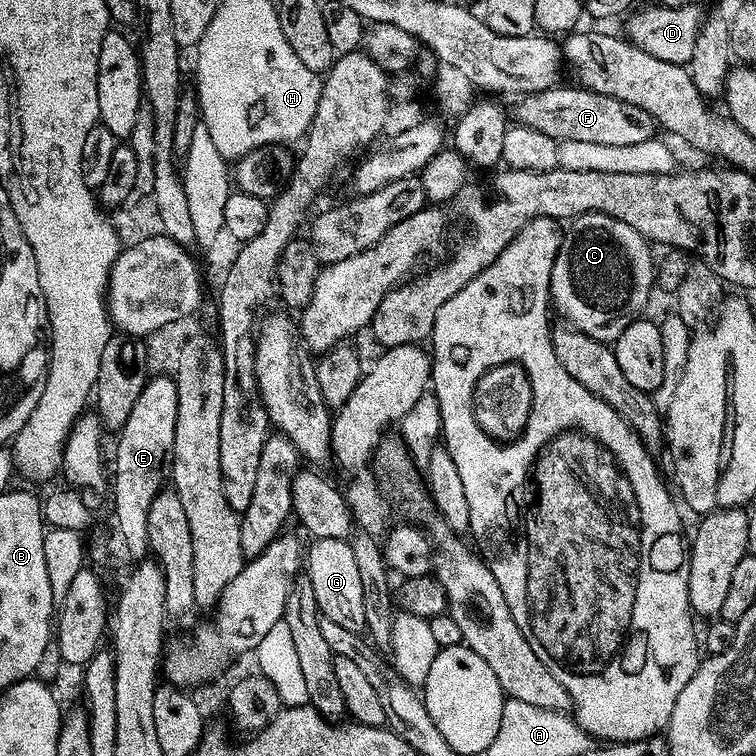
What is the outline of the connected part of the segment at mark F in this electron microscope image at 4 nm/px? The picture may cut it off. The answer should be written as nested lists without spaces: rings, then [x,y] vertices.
[[[578,86],[553,88],[536,96],[525,97],[519,104],[519,123],[554,138],[559,144],[570,141],[622,148],[644,145],[658,134],[657,122],[646,110]]]

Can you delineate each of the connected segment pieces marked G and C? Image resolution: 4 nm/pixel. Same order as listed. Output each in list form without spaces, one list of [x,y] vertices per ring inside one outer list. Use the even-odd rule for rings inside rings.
[[[315,541],[306,554],[306,579],[314,586],[314,596],[318,598],[320,611],[327,619],[338,622],[338,626],[346,626],[346,630],[353,633],[360,634],[367,629],[361,571],[349,541]]]
[[[593,212],[589,216],[581,216],[579,220],[575,221],[571,225],[572,228],[567,229],[564,236],[564,244],[560,247],[560,253],[556,259],[556,265],[554,266],[554,274],[552,275],[552,298],[551,303],[565,316],[567,323],[571,325],[575,331],[583,332],[585,336],[593,336],[594,339],[600,344],[607,344],[609,346],[615,345],[618,338],[622,338],[622,334],[626,334],[626,330],[635,321],[641,319],[645,315],[644,307],[648,304],[648,299],[652,296],[652,288],[657,287],[658,284],[658,256],[654,251],[653,245],[642,234],[638,234],[638,230],[634,230],[634,226],[626,226],[626,222],[618,222],[614,218],[610,218],[606,214],[594,214]]]

